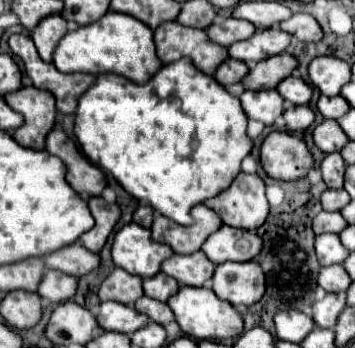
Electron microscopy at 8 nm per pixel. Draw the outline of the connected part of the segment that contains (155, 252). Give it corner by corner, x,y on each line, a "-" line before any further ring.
133,222
115,234
111,256
115,266
129,274
151,278
161,270
163,260
173,256
173,250
167,244
155,242
151,238
151,230

